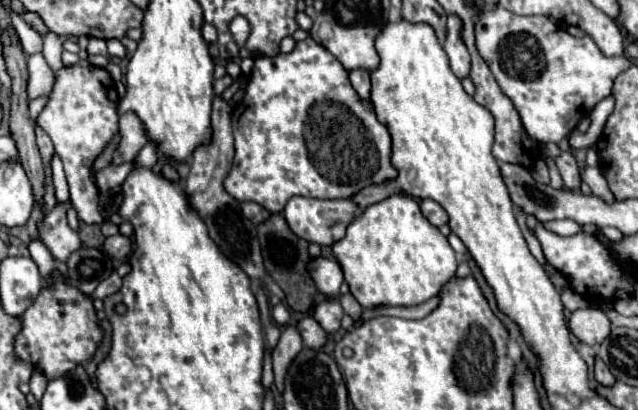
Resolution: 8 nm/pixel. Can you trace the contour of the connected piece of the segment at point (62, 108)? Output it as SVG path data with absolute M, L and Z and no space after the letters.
M73 65L55 71L55 87L49 95L47 107L37 117L37 125L51 137L55 153L63 161L67 183L71 189L71 203L77 211L79 221L87 225L101 225L103 217L99 213L99 189L87 175L93 161L111 137L119 131L117 115L117 91L111 75L105 69L87 65Z

